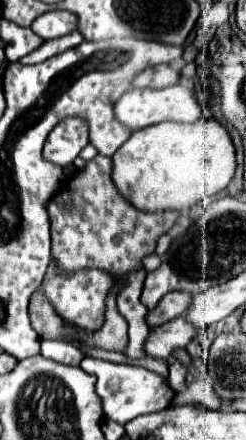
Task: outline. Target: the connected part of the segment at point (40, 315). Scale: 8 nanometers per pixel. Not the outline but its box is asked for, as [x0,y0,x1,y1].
[28,155,178,351]

